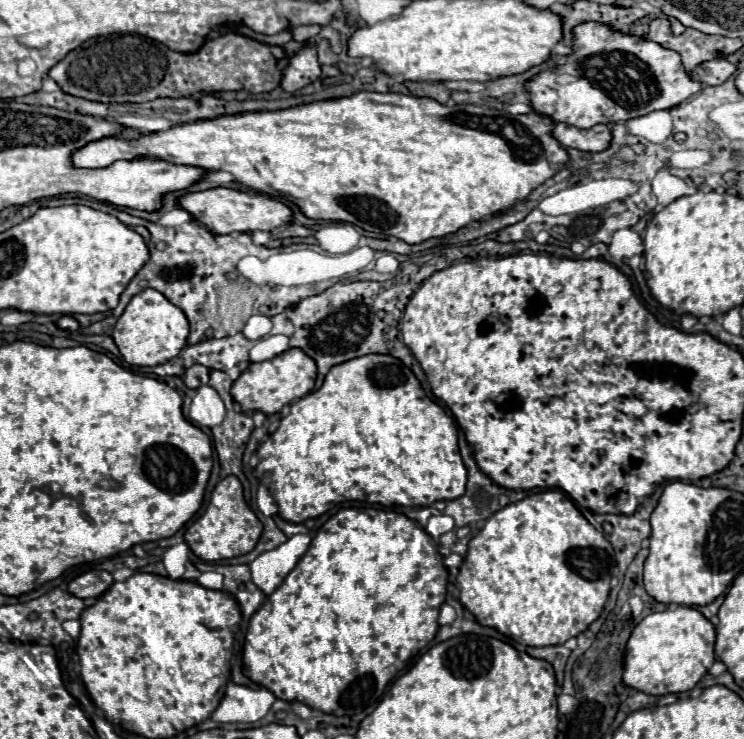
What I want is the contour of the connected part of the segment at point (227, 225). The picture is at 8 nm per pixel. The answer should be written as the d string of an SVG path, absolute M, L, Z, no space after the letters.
M212 188L212 190L202 190L202 192L188 192L178 198L178 206L192 214L192 218L198 224L204 224L214 234L232 234L232 232L254 232L254 230L264 230L270 232L278 226L288 224L292 220L290 208L268 196L250 196L242 190L230 190L230 188Z

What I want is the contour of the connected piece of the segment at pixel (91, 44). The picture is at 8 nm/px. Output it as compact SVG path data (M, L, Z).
M228 32L220 38L206 40L202 48L190 54L174 52L168 46L144 38L140 34L112 34L106 38L92 38L80 48L72 50L58 62L48 76L72 96L94 102L148 102L156 98L178 98L194 92L224 92L248 90L270 92L282 80L282 70L288 66L288 56L280 46L268 46Z

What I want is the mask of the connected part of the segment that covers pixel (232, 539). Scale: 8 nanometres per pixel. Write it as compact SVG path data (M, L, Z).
M226 476L212 490L212 498L204 514L186 528L184 540L188 542L188 546L196 556L208 562L216 562L216 560L226 560L250 552L256 546L260 532L262 532L262 522L248 508L242 494L240 480L236 476Z

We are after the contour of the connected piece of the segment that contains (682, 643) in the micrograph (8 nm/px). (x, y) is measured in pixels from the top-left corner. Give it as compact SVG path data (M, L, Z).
M678 606L676 610L652 612L640 620L626 644L624 658L624 684L652 696L686 692L710 670L716 660L714 654L716 630L692 606Z

